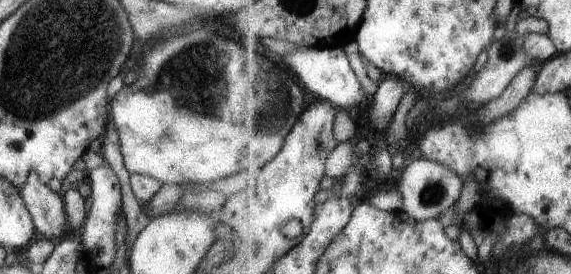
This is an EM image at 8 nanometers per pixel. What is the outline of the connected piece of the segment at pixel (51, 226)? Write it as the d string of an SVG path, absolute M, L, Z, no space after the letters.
M34 168L28 174L26 183L18 189L38 233L56 244L68 235L69 225L62 192L56 192L48 184L42 183Z

